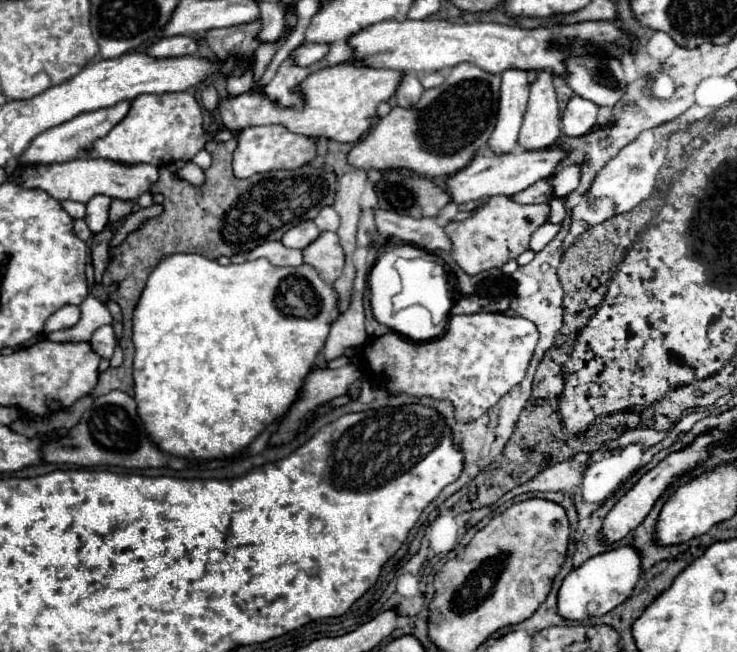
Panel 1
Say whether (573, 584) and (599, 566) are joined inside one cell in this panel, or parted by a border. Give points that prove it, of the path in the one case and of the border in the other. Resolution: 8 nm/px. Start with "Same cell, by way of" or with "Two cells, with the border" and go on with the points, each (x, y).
Same cell, by way of (586, 578)

